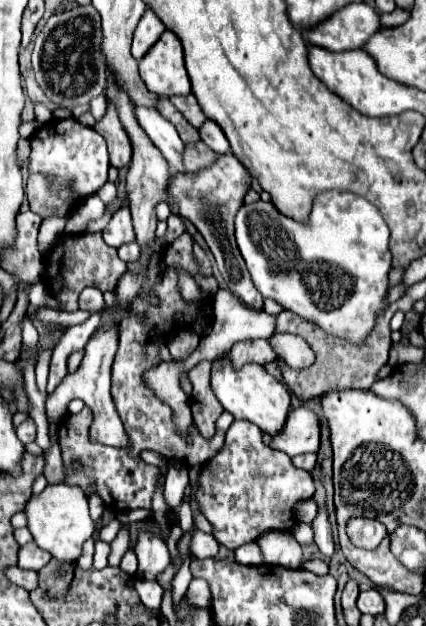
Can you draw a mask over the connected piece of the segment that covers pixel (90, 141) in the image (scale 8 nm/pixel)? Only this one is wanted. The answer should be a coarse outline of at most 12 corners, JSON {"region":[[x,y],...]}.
{"region":[[75,118],[31,138],[29,172],[77,196],[107,182],[106,141]]}

